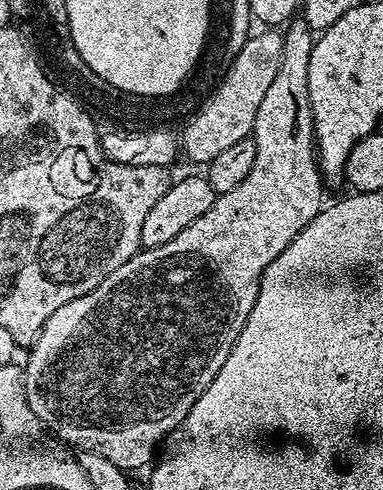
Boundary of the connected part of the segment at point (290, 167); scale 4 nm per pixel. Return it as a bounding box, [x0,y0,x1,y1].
[24,17,324,473]

